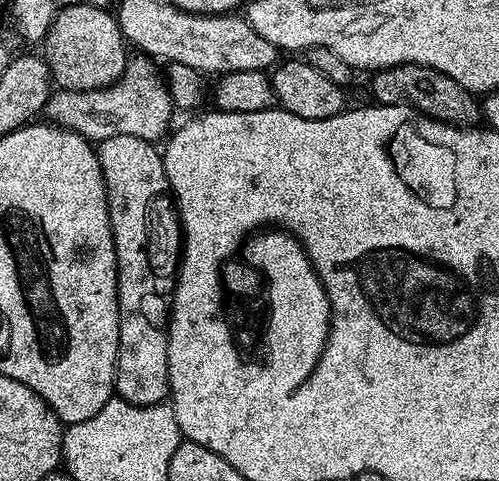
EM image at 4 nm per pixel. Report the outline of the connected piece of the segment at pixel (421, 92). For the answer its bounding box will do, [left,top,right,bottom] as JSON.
[371,65,482,127]

